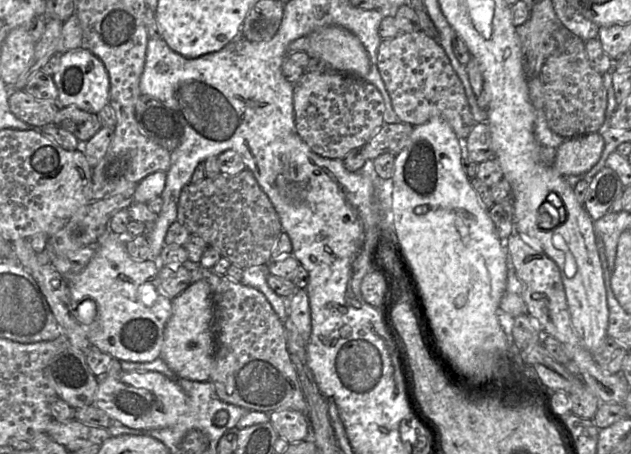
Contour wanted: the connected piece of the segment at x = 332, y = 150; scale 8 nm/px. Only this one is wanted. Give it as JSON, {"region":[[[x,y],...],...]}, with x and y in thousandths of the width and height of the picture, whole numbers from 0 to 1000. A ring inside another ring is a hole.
{"region":[[[521,148],[483,156],[464,183],[464,238],[474,300],[496,335],[523,350],[544,350],[556,330],[575,324],[609,273],[610,236],[599,196],[578,172],[542,163]]]}

